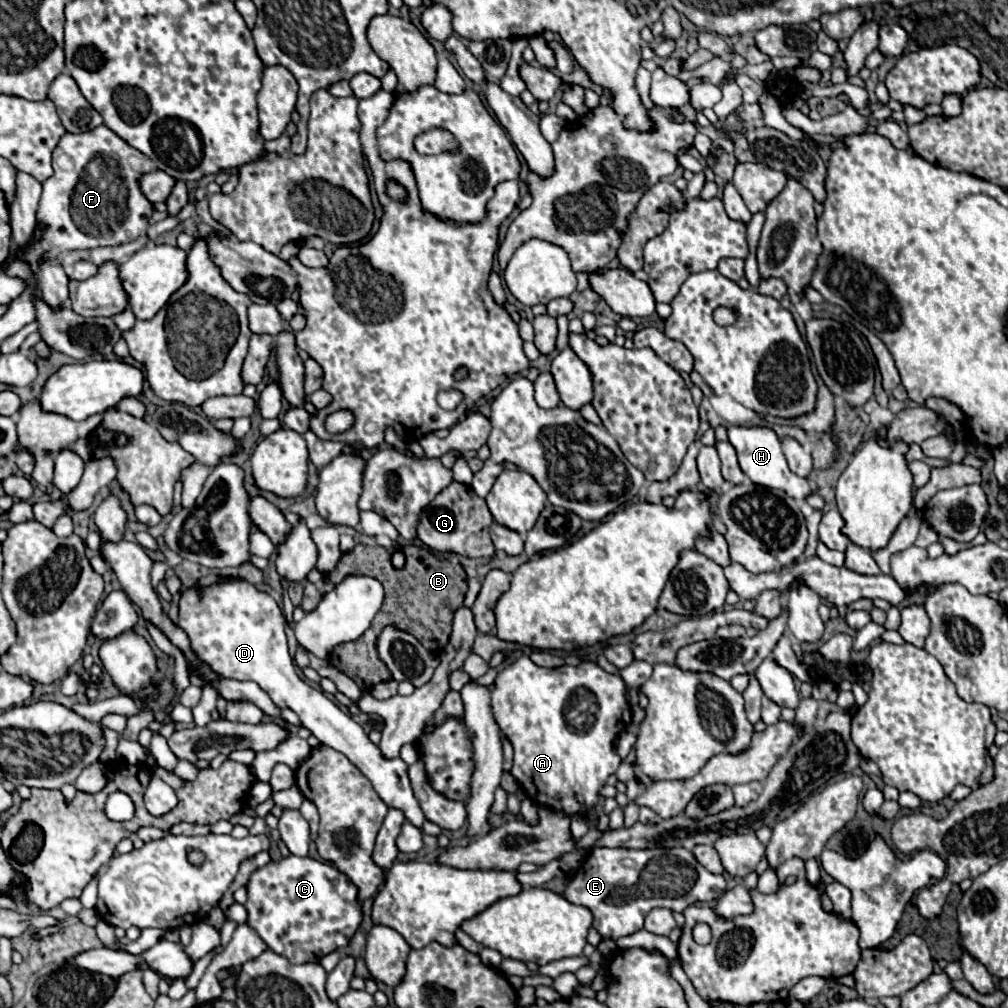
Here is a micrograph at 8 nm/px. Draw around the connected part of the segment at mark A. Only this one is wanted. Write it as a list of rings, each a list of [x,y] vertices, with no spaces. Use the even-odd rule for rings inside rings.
[[[520,655],[512,665],[498,671],[492,695],[492,715],[500,731],[510,739],[514,747],[512,777],[520,783],[528,797],[544,807],[564,811],[568,815],[586,815],[598,801],[598,793],[606,779],[616,773],[622,759],[614,751],[614,743],[622,731],[632,723],[632,711],[626,701],[626,683],[620,675],[604,671],[596,661],[584,659],[580,665],[562,667],[538,667],[528,655]]]

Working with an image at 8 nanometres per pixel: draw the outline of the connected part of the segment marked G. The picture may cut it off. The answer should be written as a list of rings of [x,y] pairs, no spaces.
[[[452,481],[444,491],[436,495],[436,499],[420,513],[420,521],[416,527],[418,539],[438,553],[460,553],[466,557],[492,557],[496,553],[488,527],[492,523],[492,513],[484,499],[480,499],[472,487]]]

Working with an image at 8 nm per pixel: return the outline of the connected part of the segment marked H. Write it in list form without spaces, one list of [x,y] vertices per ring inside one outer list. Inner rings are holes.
[[[728,427],[728,441],[738,451],[740,469],[756,485],[764,485],[764,487],[770,487],[770,489],[782,489],[784,493],[788,493],[790,497],[794,497],[798,501],[802,501],[808,495],[818,491],[818,487],[814,487],[806,477],[794,475],[790,471],[788,463],[786,463],[786,457],[782,453],[780,439],[778,439],[778,435],[770,427]]]

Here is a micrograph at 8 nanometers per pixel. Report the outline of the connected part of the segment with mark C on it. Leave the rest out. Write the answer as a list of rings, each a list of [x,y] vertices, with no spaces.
[[[288,855],[280,861],[270,861],[250,875],[246,891],[248,899],[244,907],[248,911],[248,925],[260,935],[260,939],[264,939],[270,951],[292,959],[292,963],[312,963],[320,961],[332,951],[344,951],[364,917],[356,885],[342,871],[336,871],[336,867],[332,867],[330,863],[310,857]]]

